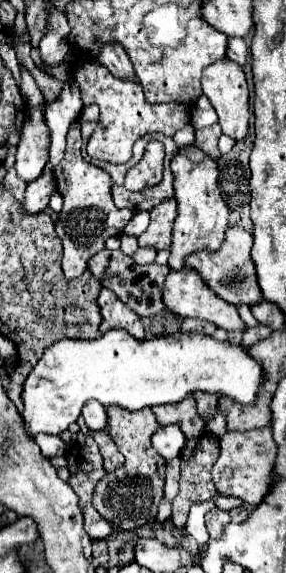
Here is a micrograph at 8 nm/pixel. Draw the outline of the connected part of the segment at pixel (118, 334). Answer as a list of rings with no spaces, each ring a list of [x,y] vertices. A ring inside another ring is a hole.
[[[113,329],[93,341],[57,341],[45,349],[39,363],[23,387],[23,417],[29,433],[61,435],[77,421],[85,401],[97,399],[101,405],[119,405],[129,411],[177,403],[195,391],[227,395],[241,405],[253,405],[263,373],[247,351],[229,341],[215,341],[201,333],[169,333],[145,341],[129,337],[123,329]]]

